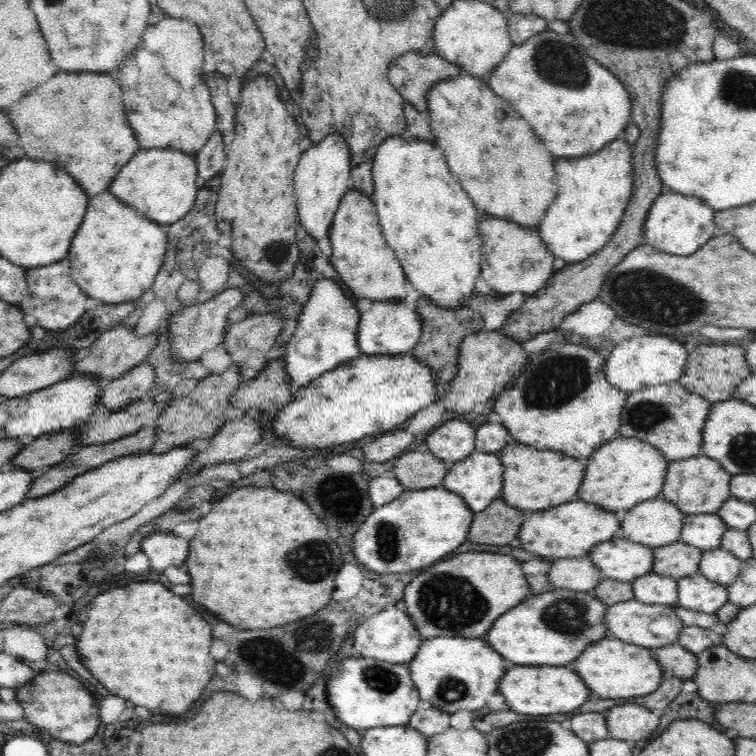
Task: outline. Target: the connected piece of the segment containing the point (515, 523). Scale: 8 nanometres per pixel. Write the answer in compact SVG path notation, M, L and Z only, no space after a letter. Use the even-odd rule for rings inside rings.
M496 498L488 510L474 516L467 538L474 544L508 544L518 536L524 518L504 500Z

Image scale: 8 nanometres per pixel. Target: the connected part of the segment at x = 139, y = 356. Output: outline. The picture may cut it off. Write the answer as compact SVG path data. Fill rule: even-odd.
M114 326L91 344L88 356L74 362L72 373L90 373L92 377L96 377L104 385L120 378L127 370L138 365L138 362L145 360L156 344L158 344L158 334L154 334L154 332L147 336L138 337L135 328L131 326Z

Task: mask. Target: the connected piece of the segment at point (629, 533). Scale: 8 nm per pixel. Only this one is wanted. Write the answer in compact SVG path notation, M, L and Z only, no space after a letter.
M661 497L648 499L621 514L616 536L658 548L679 540L685 516L673 502Z

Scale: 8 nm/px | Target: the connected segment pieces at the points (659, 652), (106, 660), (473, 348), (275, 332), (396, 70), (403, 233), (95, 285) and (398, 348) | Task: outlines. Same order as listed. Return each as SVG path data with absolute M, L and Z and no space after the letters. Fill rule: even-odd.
M679 642L653 648L651 651L666 677L686 680L695 675L697 669L696 655L686 650Z
M159 581L134 582L126 588L110 589L98 594L88 604L88 620L82 624L82 634L76 640L80 662L104 684L112 694L130 700L136 706L164 714L184 714L202 696L214 676L216 660L210 656L210 624L180 596L172 594Z
M484 330L464 337L458 354L458 370L452 380L448 394L442 402L452 412L472 412L474 404L500 395L514 378L527 366L529 357L522 344L498 330Z
M264 313L247 317L242 322L236 322L229 326L224 334L223 343L232 357L232 362L240 367L240 378L242 382L247 382L258 376L264 370L267 361L266 356L272 350L273 346L281 341L278 337L285 328L285 317L281 313Z
M408 51L390 62L390 82L404 100L427 113L428 89L439 80L457 77L461 68L447 62L436 52Z
M410 135L389 136L375 152L371 171L375 188L371 199L376 205L383 235L394 250L411 287L440 307L453 309L464 305L465 296L473 298L475 282L481 274L482 239L476 232L476 206L448 170L442 149L435 142Z
M102 192L90 198L84 222L72 240L68 254L72 280L84 290L83 294L90 294L90 298L98 298L106 304L136 300L154 285L164 264L166 249L167 233L158 223L140 216L114 194Z
M396 299L373 301L369 310L360 313L358 346L360 352L364 354L404 354L414 350L421 336L422 322L418 311L408 308L404 301Z

